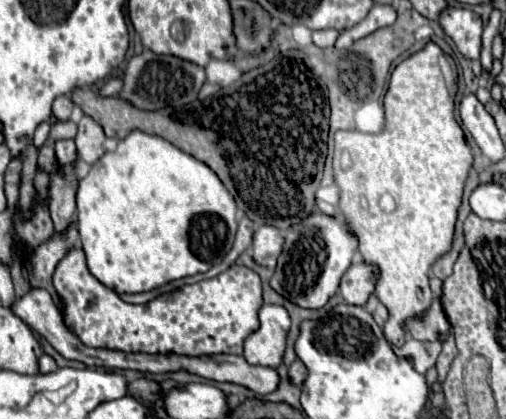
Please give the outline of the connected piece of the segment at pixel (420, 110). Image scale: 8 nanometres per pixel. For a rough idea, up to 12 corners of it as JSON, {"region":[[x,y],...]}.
{"region":[[434,42],[380,134],[336,132],[338,210],[384,336],[434,300],[474,162]]}

